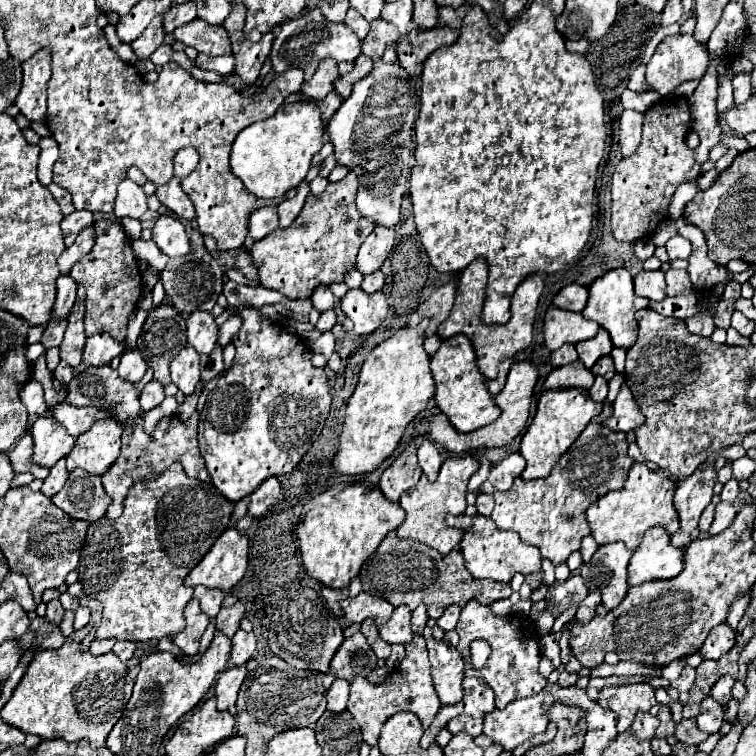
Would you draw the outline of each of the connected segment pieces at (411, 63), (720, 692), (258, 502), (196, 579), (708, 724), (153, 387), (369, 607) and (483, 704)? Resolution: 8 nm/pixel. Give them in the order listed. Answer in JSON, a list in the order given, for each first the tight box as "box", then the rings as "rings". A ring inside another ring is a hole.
[{"box":[396,28,458,76],"rings":[[[430,28],[430,30],[412,30],[398,38],[396,54],[400,66],[410,72],[410,76],[420,76],[422,62],[430,52],[440,46],[452,44],[458,38],[458,30],[450,28]]]},{"box":[710,676,734,702],"rings":[[[722,676],[714,686],[712,686],[712,692],[710,696],[716,700],[716,702],[728,702],[732,698],[730,690],[734,686],[734,678],[732,676]]]},{"box":[248,476,280,518],"rings":[[[276,476],[266,478],[252,494],[250,494],[250,504],[248,504],[248,514],[252,518],[258,518],[268,512],[268,508],[276,502],[280,496],[280,482]]]},{"box":[186,528,248,592],"rings":[[[228,528],[214,548],[198,562],[198,566],[186,576],[186,586],[210,586],[224,592],[232,590],[248,568],[248,538],[236,528]]]},{"box":[696,696,724,734],"rings":[[[710,696],[704,698],[700,702],[700,714],[696,716],[696,724],[702,732],[708,732],[708,734],[714,734],[714,732],[720,732],[720,726],[724,722],[724,712],[720,708],[720,704],[716,704]]]},{"box":[140,380,164,412],"rings":[[[150,380],[150,382],[144,386],[142,394],[140,394],[140,406],[142,406],[142,410],[144,410],[144,412],[146,412],[146,410],[152,410],[152,408],[158,406],[162,400],[164,400],[164,386],[158,384],[156,380]]]},{"box":[340,592,394,626],"rings":[[[360,592],[356,598],[346,598],[340,602],[342,610],[344,610],[344,618],[348,618],[350,622],[362,622],[366,618],[372,618],[376,622],[376,626],[386,624],[386,620],[390,618],[394,606],[384,600],[384,598],[376,598],[370,596],[366,592]]]},{"box":[448,678,494,736],"rings":[[[464,678],[464,712],[448,722],[448,730],[468,732],[470,736],[478,736],[482,732],[482,722],[488,712],[494,710],[494,690],[484,684],[482,678]]]}]

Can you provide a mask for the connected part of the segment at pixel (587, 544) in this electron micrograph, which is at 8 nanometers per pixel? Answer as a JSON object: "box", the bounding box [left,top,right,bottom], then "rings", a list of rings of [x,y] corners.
{"box":[580,536,598,562],"rings":[[[586,536],[586,538],[582,540],[582,546],[580,546],[582,560],[584,560],[584,562],[588,562],[596,550],[598,550],[598,544],[594,542],[594,538],[592,538],[592,536]]]}

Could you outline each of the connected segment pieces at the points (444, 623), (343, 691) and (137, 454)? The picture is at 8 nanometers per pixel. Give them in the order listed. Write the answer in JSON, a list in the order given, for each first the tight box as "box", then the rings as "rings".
[{"box":[436,604,460,632],"rings":[[[452,604],[452,606],[448,606],[448,608],[442,612],[442,616],[436,620],[436,624],[438,624],[444,632],[448,632],[448,630],[452,630],[452,628],[456,626],[458,616],[460,616],[460,606]]]},{"box":[326,678,348,712],"rings":[[[336,678],[332,688],[326,694],[326,700],[328,700],[328,710],[330,712],[344,712],[346,702],[348,702],[348,684],[346,684],[346,680]]]},{"box":[102,412,204,520],"rings":[[[194,412],[188,420],[182,420],[178,416],[164,416],[152,434],[144,430],[144,416],[136,416],[130,424],[124,426],[122,432],[122,452],[118,460],[102,474],[102,484],[106,494],[112,498],[112,504],[106,510],[106,518],[116,520],[122,514],[124,508],[124,498],[128,490],[144,480],[148,474],[160,474],[174,462],[180,462],[186,470],[188,476],[196,476],[200,470],[204,470],[204,460],[198,450],[198,440],[196,440],[196,428],[198,428],[198,412]]]}]

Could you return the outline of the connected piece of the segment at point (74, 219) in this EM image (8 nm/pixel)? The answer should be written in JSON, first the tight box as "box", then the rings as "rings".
{"box":[62,210,94,246],"rings":[[[76,210],[76,212],[68,214],[68,216],[64,216],[64,220],[62,220],[64,244],[66,246],[72,246],[74,240],[76,240],[76,236],[78,236],[78,232],[82,228],[86,228],[88,224],[92,224],[92,222],[94,222],[94,216],[88,210]]]}

